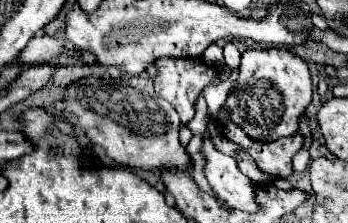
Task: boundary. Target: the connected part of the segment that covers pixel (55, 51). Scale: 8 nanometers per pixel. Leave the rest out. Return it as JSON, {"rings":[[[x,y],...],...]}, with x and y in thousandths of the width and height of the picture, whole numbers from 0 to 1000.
{"rings":[[[98,161],[80,206],[52,242],[52,278],[57,287],[132,287],[132,278],[155,278],[167,269],[178,242],[190,242],[190,206],[184,188],[172,197],[172,179],[149,170],[149,161]]]}

